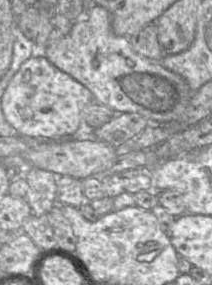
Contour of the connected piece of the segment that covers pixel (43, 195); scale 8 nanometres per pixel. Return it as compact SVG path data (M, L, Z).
M36 167L27 168L22 177L28 184L24 198L35 215L49 213L57 203L56 174Z

